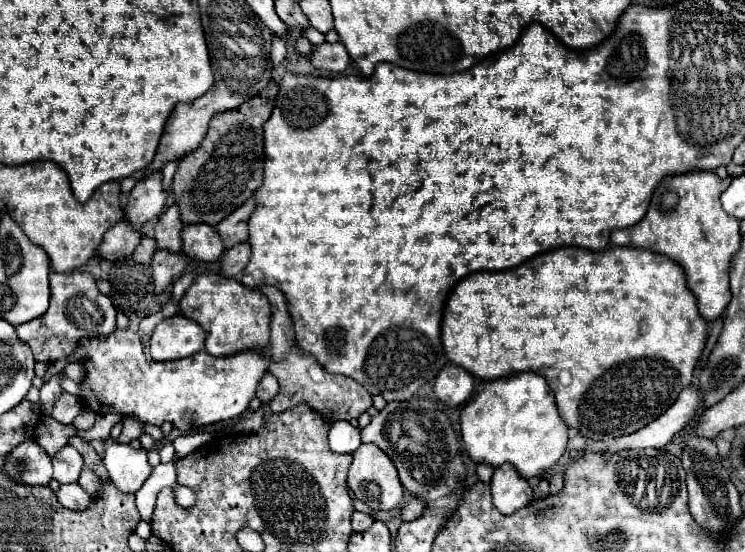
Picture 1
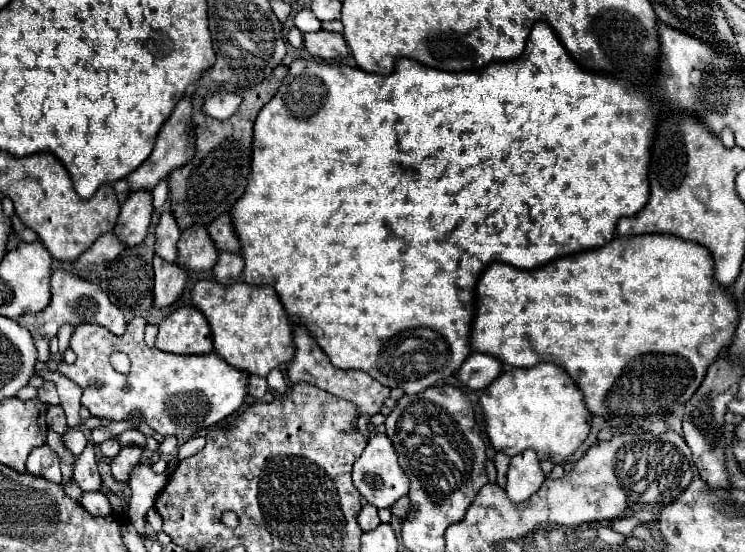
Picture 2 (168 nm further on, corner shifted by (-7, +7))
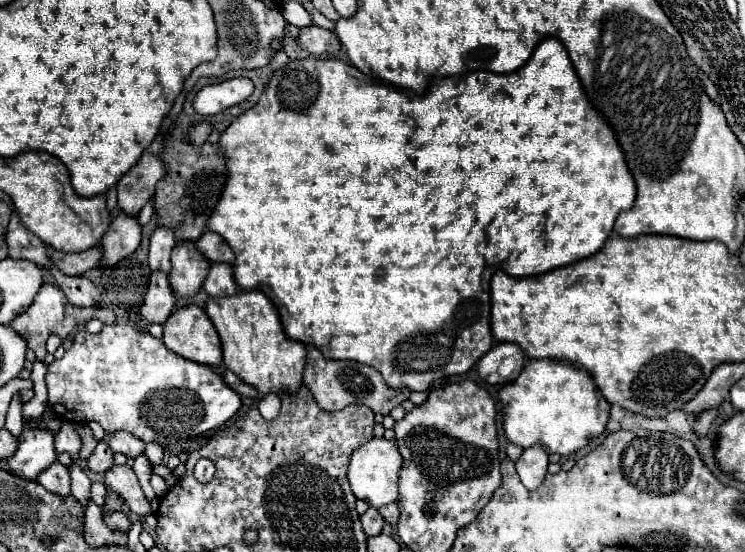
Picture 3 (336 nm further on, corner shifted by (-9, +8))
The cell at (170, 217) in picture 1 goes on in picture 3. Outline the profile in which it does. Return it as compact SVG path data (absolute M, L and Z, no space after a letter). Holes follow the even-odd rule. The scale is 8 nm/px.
M157 228L151 234L151 248L149 248L149 268L151 270L161 270L165 274L169 274L171 270L171 250L175 248L177 240L175 236L171 236L171 230L167 228Z

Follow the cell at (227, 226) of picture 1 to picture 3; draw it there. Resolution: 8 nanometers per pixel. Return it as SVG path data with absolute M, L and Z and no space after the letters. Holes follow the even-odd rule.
M205 232L197 242L195 242L197 250L203 252L203 256L207 256L209 262L225 262L225 264L233 264L235 256L233 250L229 248L229 244L213 232Z

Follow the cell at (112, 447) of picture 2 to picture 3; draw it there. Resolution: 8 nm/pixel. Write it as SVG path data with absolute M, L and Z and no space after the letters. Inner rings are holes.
M99 442L95 446L95 450L93 450L93 454L89 456L87 466L95 474L103 474L103 472L111 470L111 466L113 466L113 450L105 442Z

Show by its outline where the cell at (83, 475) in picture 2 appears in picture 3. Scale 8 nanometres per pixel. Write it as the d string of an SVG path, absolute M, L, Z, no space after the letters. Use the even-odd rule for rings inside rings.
M95 482L95 484L91 486L91 500L93 500L99 508L103 508L103 504L105 504L105 496L107 496L105 486L103 486L101 482Z

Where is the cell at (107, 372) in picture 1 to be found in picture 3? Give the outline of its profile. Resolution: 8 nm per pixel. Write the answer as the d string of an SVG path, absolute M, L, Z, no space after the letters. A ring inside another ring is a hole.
M113 324L113 326L103 326L103 330L99 334L89 334L83 326L77 330L75 338L73 338L73 346L65 352L65 356L61 360L55 360L49 370L47 370L47 376L45 376L45 382L47 382L47 390L49 390L49 398L47 398L47 404L49 404L49 410L55 412L59 418L67 420L67 422L99 422L103 426L103 430L107 434L113 434L117 430L125 430L125 432L131 432L135 438L143 440L145 444L147 442L155 442L159 446L169 446L177 440L183 440L183 438L191 438L191 436L199 436L207 430L213 430L213 428L219 428L223 426L239 408L241 408L241 398L237 392L233 392L225 382L223 382L223 376L219 374L219 370L215 368L209 368L209 366L203 366L203 364L197 364L197 362L191 362L191 360L185 360L177 354L171 354L165 344L157 338L153 338L151 334L141 334L133 324Z

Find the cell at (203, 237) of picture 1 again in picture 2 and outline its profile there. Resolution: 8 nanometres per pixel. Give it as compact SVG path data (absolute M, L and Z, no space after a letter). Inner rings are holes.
M193 225L181 233L177 265L195 271L207 271L215 265L217 257L219 257L219 249L209 237L205 225Z

